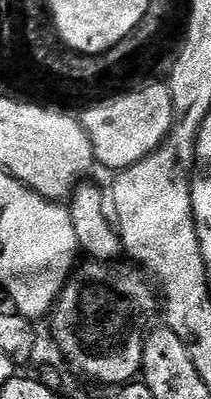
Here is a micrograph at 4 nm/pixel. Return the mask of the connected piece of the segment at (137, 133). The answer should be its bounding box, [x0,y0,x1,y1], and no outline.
[80,83,174,171]

